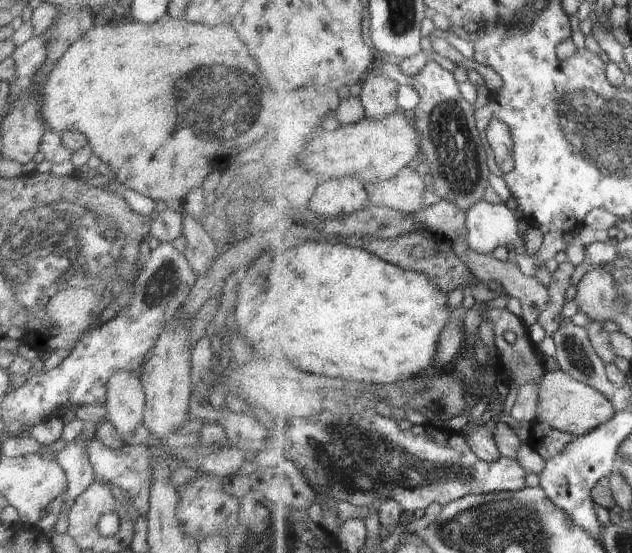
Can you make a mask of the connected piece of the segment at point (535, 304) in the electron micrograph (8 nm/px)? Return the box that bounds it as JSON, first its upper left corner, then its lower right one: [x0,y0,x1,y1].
[453,240,551,327]

